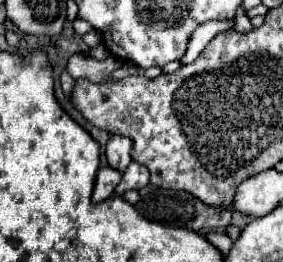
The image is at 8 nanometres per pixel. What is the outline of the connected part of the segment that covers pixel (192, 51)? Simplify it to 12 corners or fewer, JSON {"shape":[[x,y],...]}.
{"shape":[[208,22],[196,28],[182,64],[190,64],[230,22]]}

